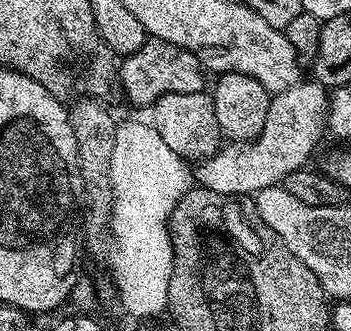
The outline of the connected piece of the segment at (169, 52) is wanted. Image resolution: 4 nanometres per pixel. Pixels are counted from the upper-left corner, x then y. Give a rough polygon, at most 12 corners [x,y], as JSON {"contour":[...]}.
{"contour":[[149,38],[118,63],[119,90],[151,108],[204,91],[194,53]]}

